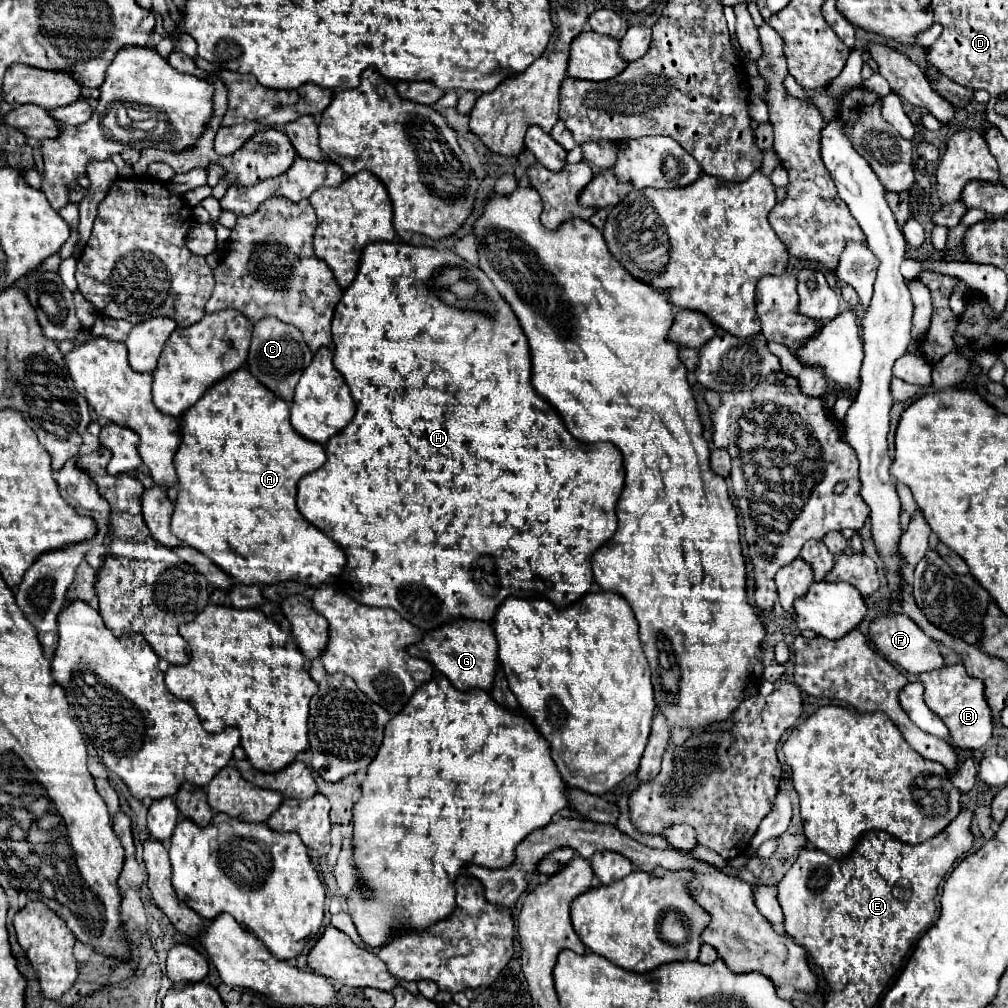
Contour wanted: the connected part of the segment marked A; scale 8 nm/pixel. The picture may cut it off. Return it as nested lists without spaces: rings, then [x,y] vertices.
[[[239,369],[235,373],[231,373],[229,377],[225,377],[223,381],[215,383],[205,397],[201,397],[193,409],[185,411],[185,415],[181,417],[181,425],[183,425],[183,443],[175,455],[175,469],[177,469],[177,477],[179,477],[179,497],[175,503],[175,513],[173,513],[173,521],[171,521],[171,531],[177,539],[181,539],[183,543],[191,545],[193,549],[201,551],[203,555],[207,555],[217,567],[221,567],[227,575],[231,575],[233,579],[245,583],[245,585],[275,585],[279,581],[299,581],[305,583],[309,587],[319,587],[319,585],[327,585],[327,583],[335,583],[337,577],[341,575],[347,559],[345,559],[345,551],[341,549],[341,545],[337,545],[333,539],[329,539],[325,533],[321,533],[317,527],[313,527],[311,523],[307,523],[303,519],[303,515],[299,513],[297,505],[295,505],[295,495],[297,495],[297,481],[305,475],[305,473],[313,473],[317,471],[323,463],[325,463],[325,449],[301,435],[297,435],[297,431],[291,429],[289,423],[289,405],[283,399],[277,399],[273,395],[273,391],[269,391],[267,387],[261,387],[261,383],[257,383],[257,379],[253,379],[253,375],[249,375],[247,369]]]

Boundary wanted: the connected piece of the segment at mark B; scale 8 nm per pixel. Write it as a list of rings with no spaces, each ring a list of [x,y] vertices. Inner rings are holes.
[[[953,665],[943,667],[941,671],[931,671],[919,675],[919,681],[925,685],[925,703],[927,707],[949,727],[949,743],[955,749],[981,749],[991,739],[993,723],[991,723],[991,709],[985,701],[983,683],[969,677],[965,667]]]

